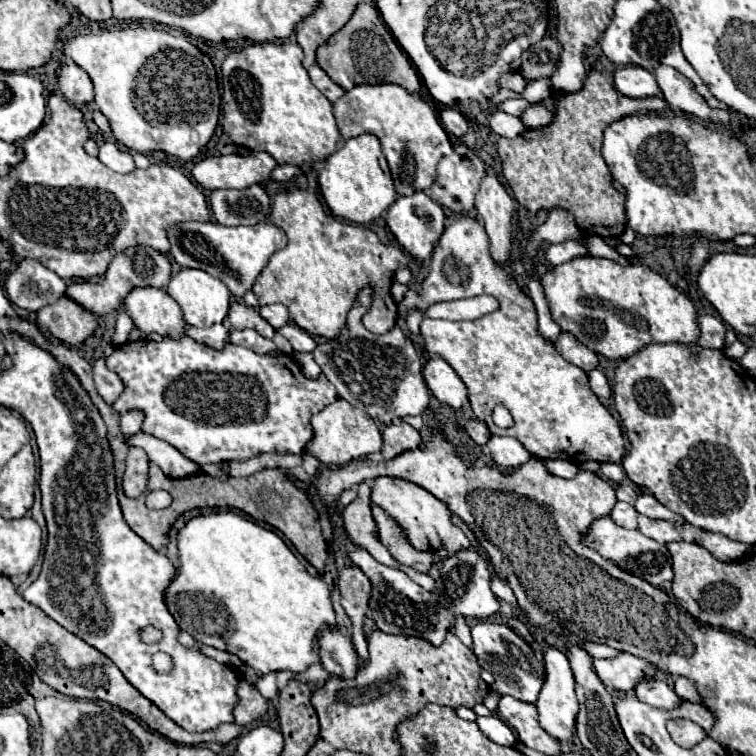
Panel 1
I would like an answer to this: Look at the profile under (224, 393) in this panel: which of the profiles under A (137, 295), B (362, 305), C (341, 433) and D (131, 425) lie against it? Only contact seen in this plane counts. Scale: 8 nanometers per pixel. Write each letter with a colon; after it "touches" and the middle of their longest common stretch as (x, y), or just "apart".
A: touches (173, 336)
B: touches (331, 383)
C: touches (311, 422)
D: touches (137, 409)

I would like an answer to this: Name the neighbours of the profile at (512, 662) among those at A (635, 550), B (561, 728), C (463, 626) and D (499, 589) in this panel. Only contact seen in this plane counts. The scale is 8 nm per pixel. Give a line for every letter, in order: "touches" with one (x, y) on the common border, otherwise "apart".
A: apart
B: touches (544, 681)
C: touches (471, 636)
D: apart

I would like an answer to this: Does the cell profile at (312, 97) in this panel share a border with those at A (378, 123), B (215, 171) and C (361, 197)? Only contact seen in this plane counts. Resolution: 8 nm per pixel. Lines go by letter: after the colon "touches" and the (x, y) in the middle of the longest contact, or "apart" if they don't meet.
A: touches (336, 123)
B: touches (265, 151)
C: touches (332, 153)

